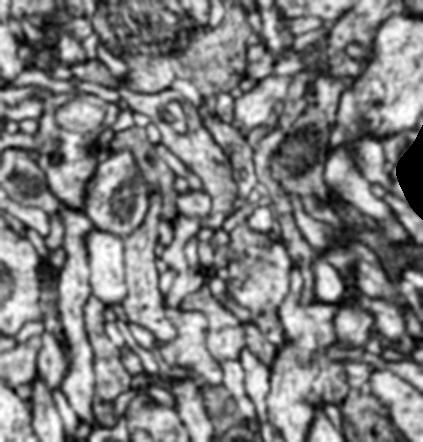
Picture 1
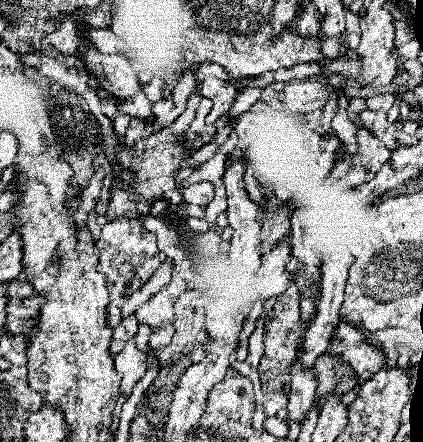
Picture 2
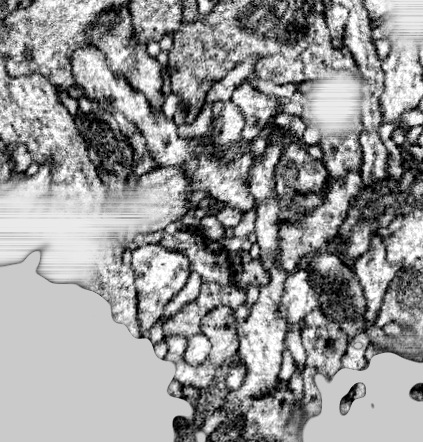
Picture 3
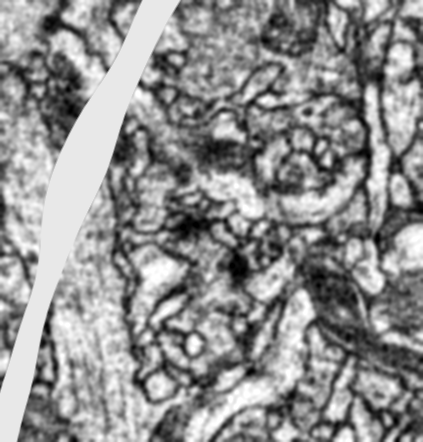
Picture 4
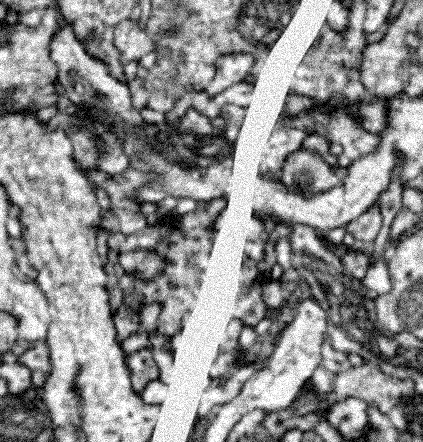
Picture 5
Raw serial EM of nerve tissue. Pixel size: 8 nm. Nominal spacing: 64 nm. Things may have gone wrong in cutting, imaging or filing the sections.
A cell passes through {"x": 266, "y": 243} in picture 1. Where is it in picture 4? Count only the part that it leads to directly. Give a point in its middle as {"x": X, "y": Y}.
{"x": 160, "y": 274}

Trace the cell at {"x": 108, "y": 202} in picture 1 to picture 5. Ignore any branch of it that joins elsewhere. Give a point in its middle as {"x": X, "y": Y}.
{"x": 306, "y": 168}

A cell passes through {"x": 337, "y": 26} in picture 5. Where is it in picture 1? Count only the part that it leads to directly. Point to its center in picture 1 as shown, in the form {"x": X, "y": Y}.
{"x": 69, "y": 52}

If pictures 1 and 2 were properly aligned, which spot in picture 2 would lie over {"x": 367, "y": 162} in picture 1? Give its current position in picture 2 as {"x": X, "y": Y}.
{"x": 16, "y": 143}

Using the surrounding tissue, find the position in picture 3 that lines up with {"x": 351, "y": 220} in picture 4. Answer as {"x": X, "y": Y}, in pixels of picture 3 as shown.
{"x": 347, "y": 212}

